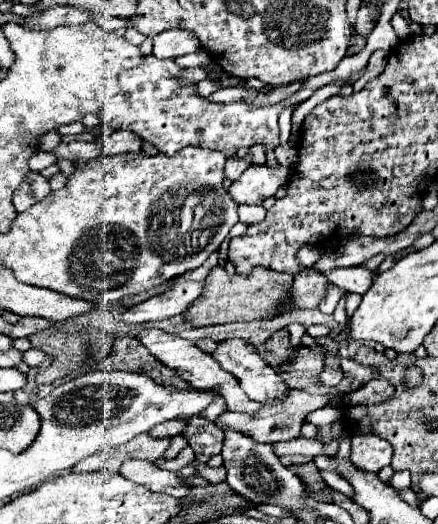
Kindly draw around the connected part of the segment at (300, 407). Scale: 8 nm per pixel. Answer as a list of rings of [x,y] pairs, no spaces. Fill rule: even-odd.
[[[343,376],[343,380],[335,386],[335,392],[331,394],[307,394],[303,390],[291,390],[287,394],[287,400],[283,404],[275,404],[275,406],[263,406],[263,410],[257,410],[253,414],[235,414],[235,412],[225,412],[215,424],[219,428],[231,428],[235,432],[241,432],[241,434],[247,434],[251,436],[253,440],[257,442],[263,442],[263,444],[277,444],[277,442],[285,442],[285,440],[293,440],[295,436],[299,436],[299,430],[301,430],[301,422],[305,420],[305,416],[317,408],[323,408],[327,406],[333,398],[337,396],[345,396],[347,392],[351,390],[357,390],[361,386],[355,386],[353,388],[353,380],[349,376]]]

